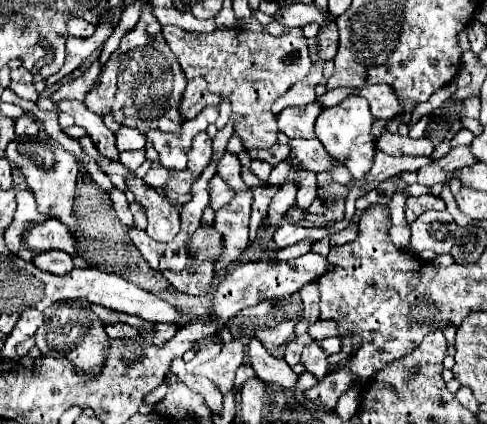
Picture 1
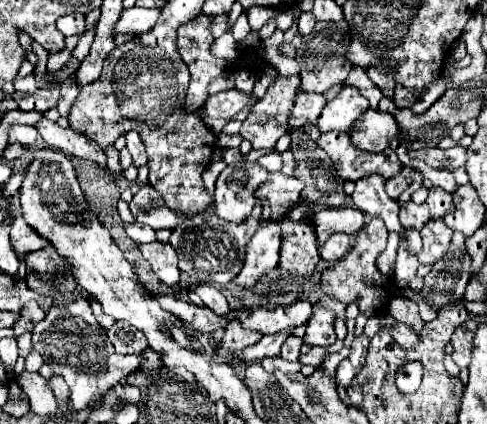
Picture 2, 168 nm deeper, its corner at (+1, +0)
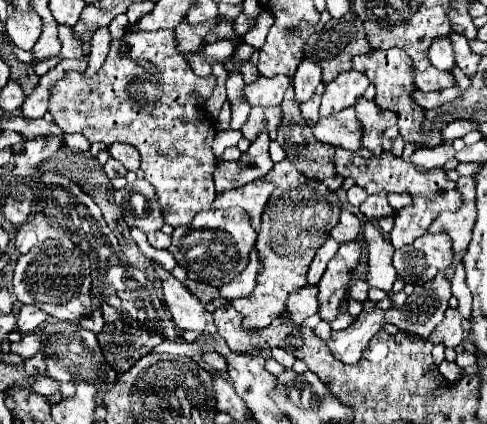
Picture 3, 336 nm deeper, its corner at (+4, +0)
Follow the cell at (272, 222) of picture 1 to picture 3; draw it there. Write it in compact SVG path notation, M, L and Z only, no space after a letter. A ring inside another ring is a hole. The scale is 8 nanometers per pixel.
M254 249L252 257L250 257L250 263L244 269L244 273L240 273L228 285L218 289L220 297L224 297L228 301L234 301L238 297L248 297L252 293L252 289L256 287L256 275L258 275L258 255L256 255L256 249Z

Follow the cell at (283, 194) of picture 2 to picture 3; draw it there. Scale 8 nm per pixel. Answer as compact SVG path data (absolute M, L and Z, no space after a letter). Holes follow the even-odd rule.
M258 179L258 181L250 181L248 185L218 193L212 207L216 207L216 209L220 209L220 207L242 207L250 217L252 229L258 231L260 229L260 217L262 217L266 203L268 203L270 193L272 193L272 183Z

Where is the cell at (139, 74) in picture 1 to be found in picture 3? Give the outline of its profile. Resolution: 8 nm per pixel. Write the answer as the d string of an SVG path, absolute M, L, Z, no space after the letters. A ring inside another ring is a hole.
M130 29L126 31L124 39L112 41L110 51L102 67L86 77L78 71L68 71L58 83L50 87L50 105L48 111L52 113L56 125L64 133L80 133L90 143L106 143L112 145L114 141L134 145L140 153L140 165L144 171L144 179L150 181L156 187L156 197L162 207L164 223L172 227L188 225L196 213L212 209L212 197L216 197L214 183L212 183L212 171L216 167L216 157L212 153L212 139L216 135L214 121L208 121L204 101L212 95L212 89L216 85L216 77L210 75L206 79L200 79L194 75L186 59L176 49L176 39L172 31L140 31ZM122 43L128 45L122 53ZM140 85L152 85L152 87L140 87Z

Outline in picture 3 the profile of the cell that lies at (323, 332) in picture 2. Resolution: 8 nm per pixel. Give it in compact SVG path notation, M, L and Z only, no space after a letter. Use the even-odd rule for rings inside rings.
M355 241L342 243L334 259L330 259L326 273L318 283L320 297L320 313L322 319L332 323L340 311L340 301L348 295L352 271L360 263L363 244Z

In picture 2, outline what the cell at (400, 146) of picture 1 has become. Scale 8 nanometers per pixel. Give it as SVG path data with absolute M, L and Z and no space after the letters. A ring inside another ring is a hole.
M369 109L363 115L363 121L359 121L359 129L351 133L351 139L359 149L365 149L371 153L383 153L385 149L391 147L389 143L391 139L401 143L401 129L393 115L375 113Z

